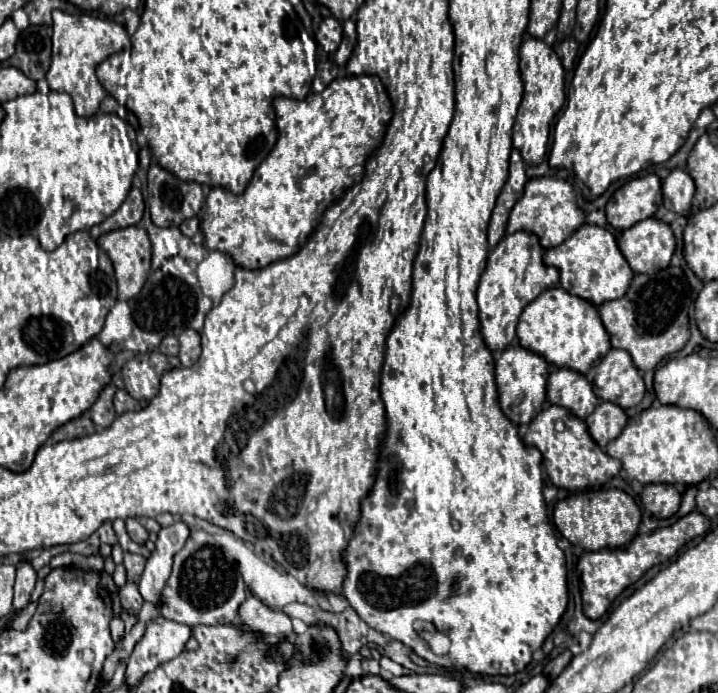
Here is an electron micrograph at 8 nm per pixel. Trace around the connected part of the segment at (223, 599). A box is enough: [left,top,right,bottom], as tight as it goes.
[160,530,246,626]

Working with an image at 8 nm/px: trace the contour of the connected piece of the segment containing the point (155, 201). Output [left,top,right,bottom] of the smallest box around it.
[148,164,204,228]

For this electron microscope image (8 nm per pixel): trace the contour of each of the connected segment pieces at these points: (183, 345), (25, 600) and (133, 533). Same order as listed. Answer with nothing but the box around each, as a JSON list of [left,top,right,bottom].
[[178,330,200,368],[12,562,36,612],[126,518,148,544]]

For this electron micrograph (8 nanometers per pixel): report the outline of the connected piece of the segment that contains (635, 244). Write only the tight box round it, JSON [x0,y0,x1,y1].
[618,218,676,274]

